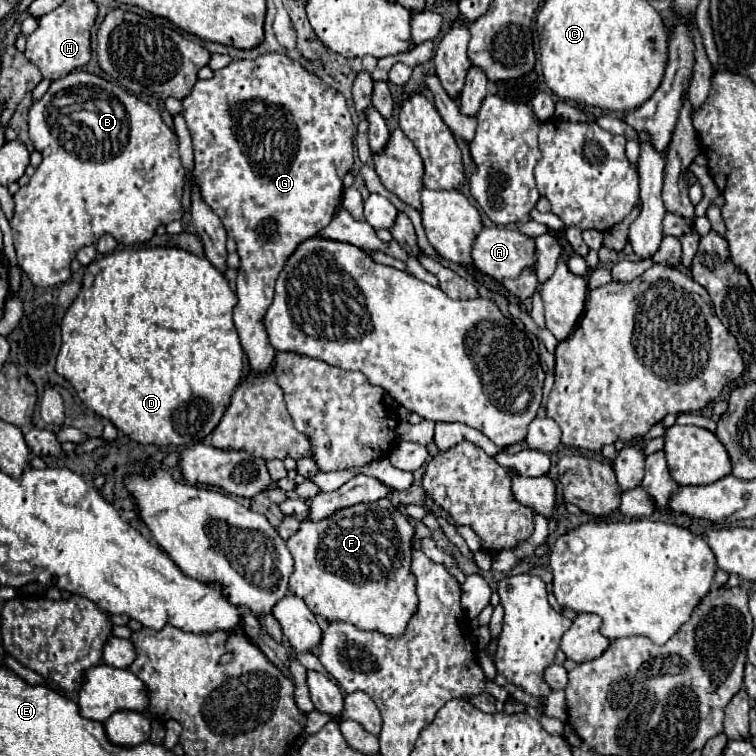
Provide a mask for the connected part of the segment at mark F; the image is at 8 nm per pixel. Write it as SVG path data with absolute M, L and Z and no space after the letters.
M387 498L337 510L319 522L303 520L301 528L287 540L287 548L295 560L289 590L303 598L315 616L325 620L351 622L361 630L377 630L385 636L401 636L417 608L415 580L409 572L411 538L413 526Z

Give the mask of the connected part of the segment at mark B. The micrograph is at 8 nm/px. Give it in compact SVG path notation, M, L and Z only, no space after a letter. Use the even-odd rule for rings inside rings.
M71 72L65 78L59 78L51 84L51 88L47 90L47 94L37 100L31 110L29 110L29 140L33 142L35 150L39 150L43 154L43 162L37 166L37 172L31 176L31 182L23 188L19 188L19 192L13 196L15 202L15 214L11 220L11 230L13 230L13 240L15 240L15 252L17 252L17 264L19 268L29 276L29 280L39 286L39 288L49 288L49 286L59 286L63 282L67 282L67 278L71 276L69 264L75 258L75 252L81 246L87 244L97 244L97 240L103 234L111 234L119 244L143 244L147 240L153 238L157 226L161 224L169 224L173 220L181 220L183 218L183 204L181 204L181 196L183 196L183 182L185 182L185 170L181 166L179 154L177 154L177 136L175 132L161 120L159 112L153 110L149 104L141 102L139 98L135 98L133 94L125 92L121 86L107 82L95 74L87 74L87 72Z

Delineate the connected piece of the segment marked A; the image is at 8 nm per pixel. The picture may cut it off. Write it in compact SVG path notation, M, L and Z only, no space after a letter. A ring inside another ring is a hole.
M491 226L491 228L483 228L477 234L473 248L471 248L471 258L473 258L473 266L479 272L495 280L517 278L523 268L535 266L535 244L531 238L523 236L519 230L505 228L505 226Z

